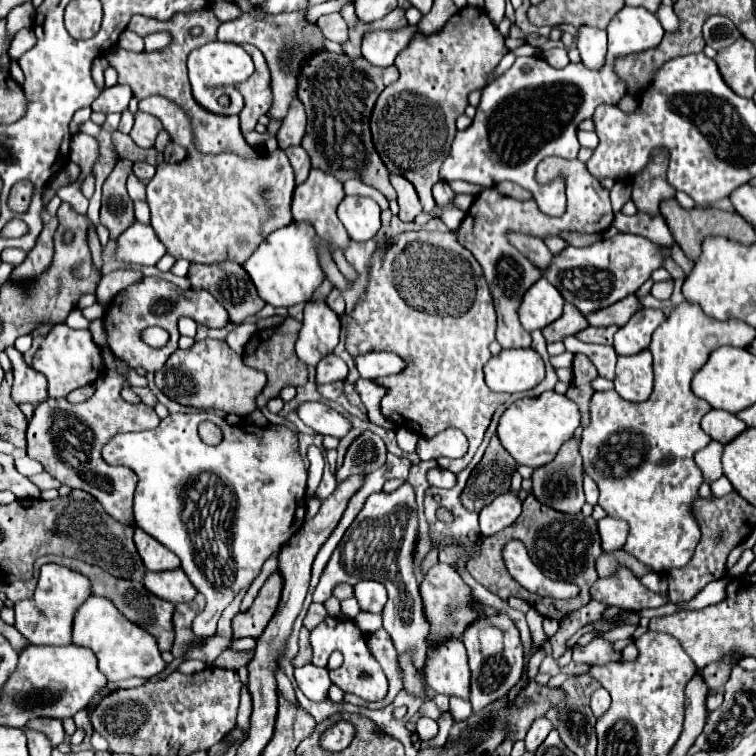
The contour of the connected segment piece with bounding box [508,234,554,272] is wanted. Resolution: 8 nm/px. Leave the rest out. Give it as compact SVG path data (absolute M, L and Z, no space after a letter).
M510 234L508 236L510 242L532 262L536 264L542 272L550 266L552 262L552 252L546 248L544 240L542 238L532 238L532 236L526 236L526 234Z

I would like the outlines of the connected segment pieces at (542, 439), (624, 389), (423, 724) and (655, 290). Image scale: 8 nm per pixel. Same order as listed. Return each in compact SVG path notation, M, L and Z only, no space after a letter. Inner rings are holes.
M548 390L536 398L520 398L512 402L500 416L498 438L518 464L540 468L554 460L560 446L572 438L578 426L580 426L580 412L576 404L572 404L572 400L566 398L564 394Z
M642 350L634 356L618 356L614 388L622 398L630 402L646 400L652 392L652 382L654 374L650 350Z
M424 716L424 718L420 718L420 720L416 722L416 732L418 732L420 740L430 740L430 738L436 736L436 732L438 732L438 724L436 724L436 720Z
M654 282L652 286L652 296L658 300L668 300L672 294L672 282Z

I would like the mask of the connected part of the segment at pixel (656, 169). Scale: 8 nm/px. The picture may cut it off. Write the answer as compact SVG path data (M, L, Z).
M656 152L656 160L648 164L648 168L636 176L632 182L632 200L638 208L638 212L658 216L660 214L660 202L668 200L676 194L676 190L670 188L670 184L664 180L664 172L668 170L668 158L664 152Z

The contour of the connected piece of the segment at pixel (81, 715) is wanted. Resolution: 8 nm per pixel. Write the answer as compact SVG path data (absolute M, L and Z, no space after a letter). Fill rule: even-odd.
M85 709L78 711L73 716L74 722L78 729L83 729L86 732L85 740L88 741L90 736L92 735L93 728L89 720L89 716Z

